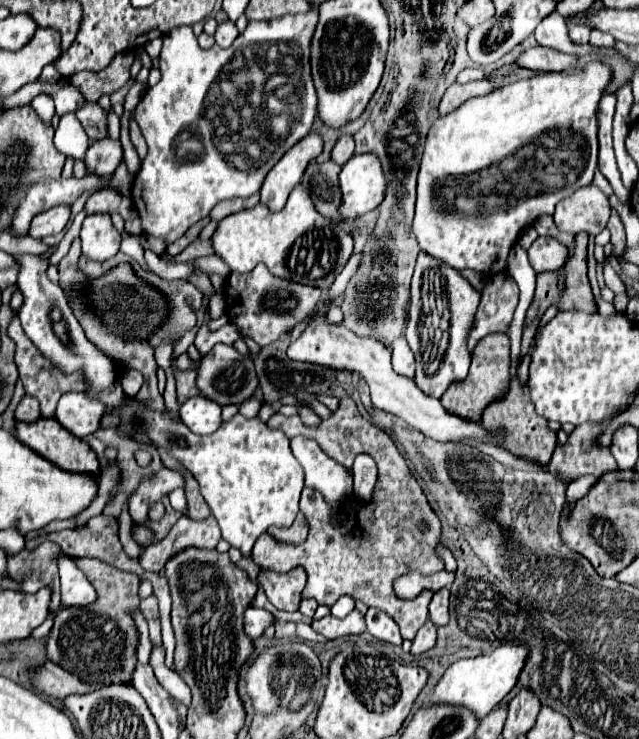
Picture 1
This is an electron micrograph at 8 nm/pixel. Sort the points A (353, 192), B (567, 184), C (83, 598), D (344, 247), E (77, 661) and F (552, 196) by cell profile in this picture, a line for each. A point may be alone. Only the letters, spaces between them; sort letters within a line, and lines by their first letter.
A
B F
C
D
E

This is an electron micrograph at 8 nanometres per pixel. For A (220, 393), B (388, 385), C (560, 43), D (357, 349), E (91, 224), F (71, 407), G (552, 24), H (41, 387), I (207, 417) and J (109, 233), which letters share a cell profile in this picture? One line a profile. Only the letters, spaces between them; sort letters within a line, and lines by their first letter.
A
B D
C G
E J
F
H
I

